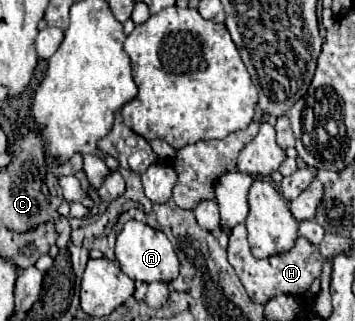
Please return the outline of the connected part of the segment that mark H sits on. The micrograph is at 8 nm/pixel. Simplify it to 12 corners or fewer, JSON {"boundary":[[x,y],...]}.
{"boundary":[[246,225],[230,231],[228,261],[248,297],[302,297],[322,273],[316,245],[296,239],[256,259]]}

